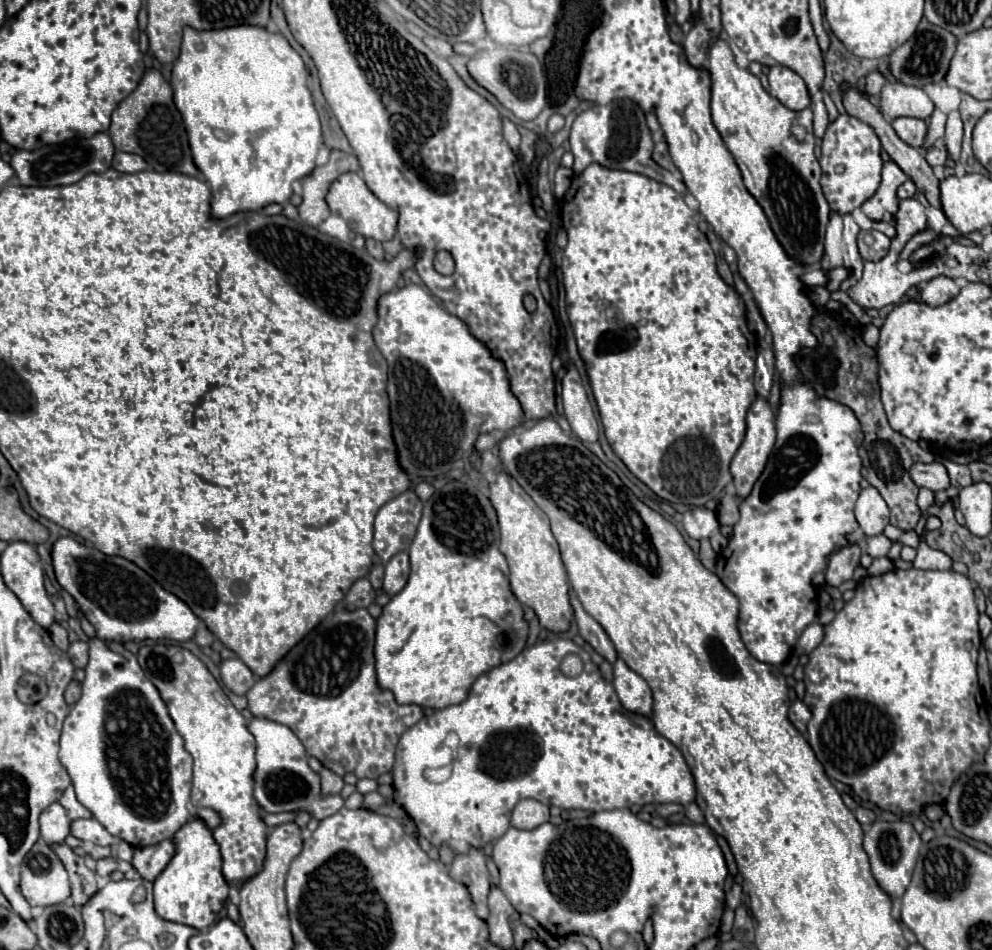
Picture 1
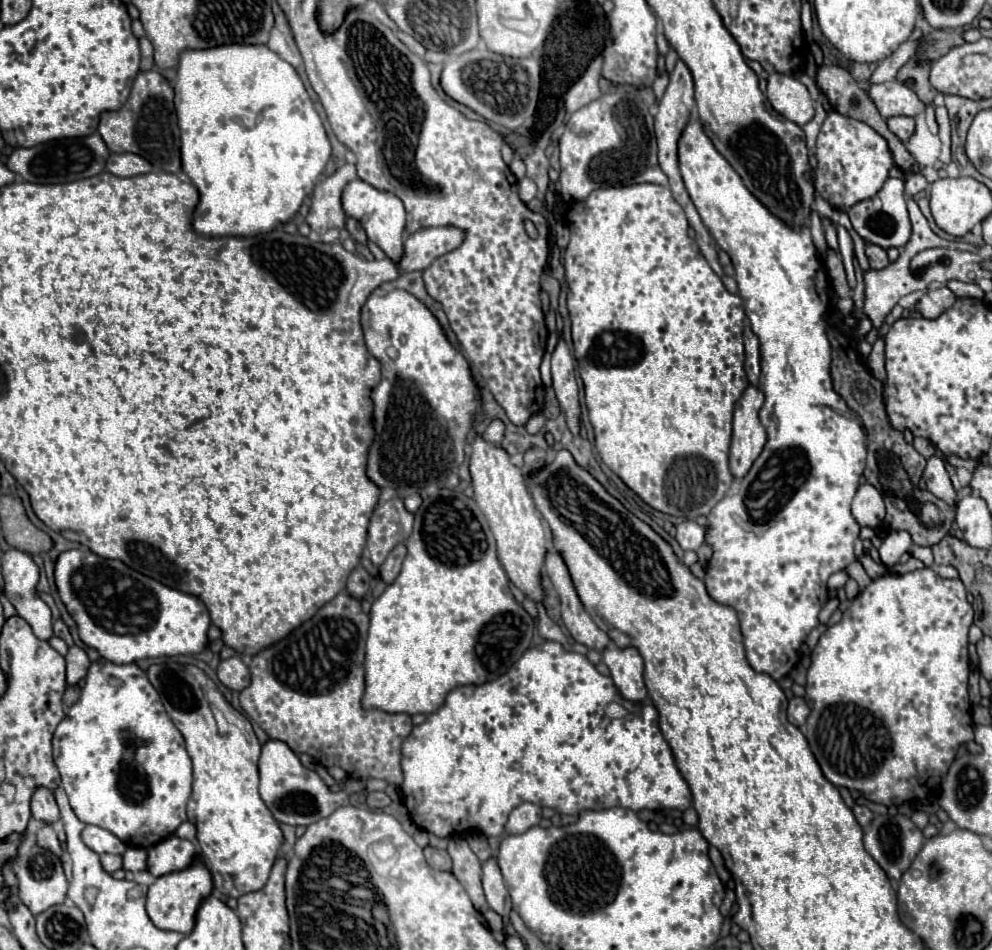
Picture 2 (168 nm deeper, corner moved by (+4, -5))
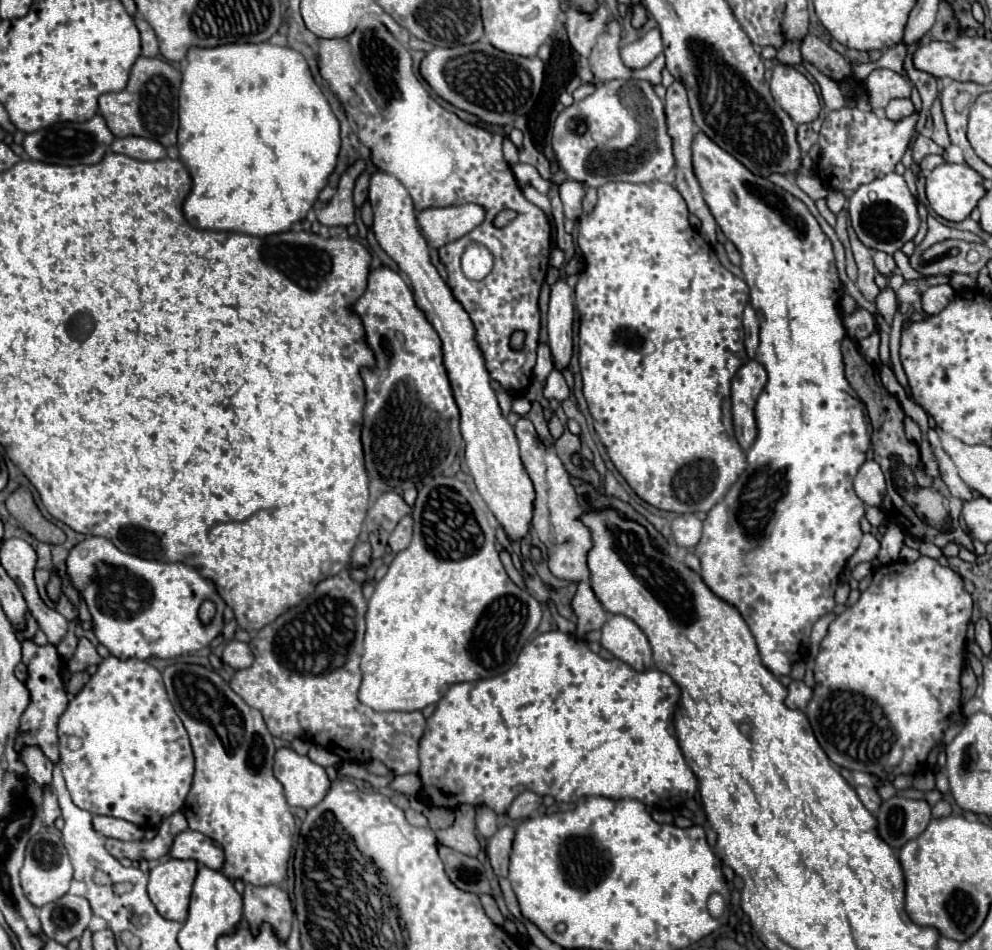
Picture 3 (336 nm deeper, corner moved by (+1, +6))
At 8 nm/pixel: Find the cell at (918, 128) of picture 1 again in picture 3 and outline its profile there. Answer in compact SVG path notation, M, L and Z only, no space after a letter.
M893 99L893 101L885 107L885 111L887 111L887 119L899 121L899 119L903 119L903 117L913 115L915 109L913 109L911 99Z

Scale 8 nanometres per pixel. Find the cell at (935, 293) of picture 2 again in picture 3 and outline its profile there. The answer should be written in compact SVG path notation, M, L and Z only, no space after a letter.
M949 283L933 285L923 293L923 311L927 315L935 315L937 311L945 309L953 297L955 297L955 291Z

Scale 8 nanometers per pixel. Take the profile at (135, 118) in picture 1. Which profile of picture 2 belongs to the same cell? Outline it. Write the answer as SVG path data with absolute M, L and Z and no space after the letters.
M154 70L140 72L134 80L130 98L118 110L100 114L98 132L104 138L110 152L132 152L146 158L156 170L178 174L180 162L180 132L176 124L176 110L172 104L174 90L168 80Z

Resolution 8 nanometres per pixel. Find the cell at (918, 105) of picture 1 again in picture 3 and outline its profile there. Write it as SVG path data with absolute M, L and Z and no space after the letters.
M875 69L865 79L865 85L867 85L867 101L871 103L873 109L885 107L891 99L907 99L911 97L913 89L903 75L891 69Z

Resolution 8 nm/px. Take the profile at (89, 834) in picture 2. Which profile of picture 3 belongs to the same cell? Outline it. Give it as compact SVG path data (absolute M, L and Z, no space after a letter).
M97 815L97 817L93 817L93 827L103 837L111 837L111 839L119 839L119 841L139 841L139 839L143 839L143 829L139 829L137 825L133 825L129 821L115 819L115 817Z

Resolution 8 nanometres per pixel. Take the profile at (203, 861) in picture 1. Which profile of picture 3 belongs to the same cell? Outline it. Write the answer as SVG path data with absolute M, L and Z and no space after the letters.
M169 859L149 873L147 893L161 917L183 923L187 919L191 887L197 877L197 861Z

